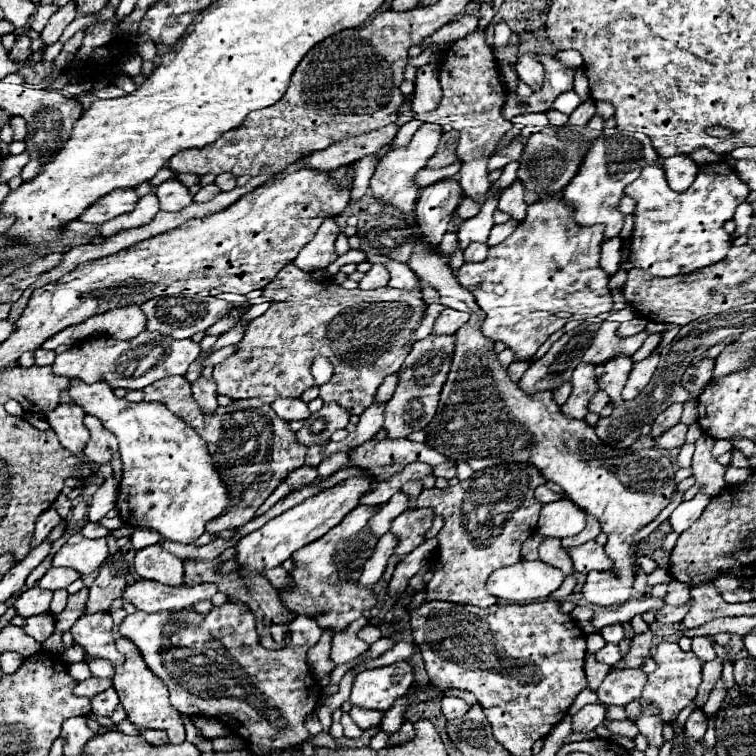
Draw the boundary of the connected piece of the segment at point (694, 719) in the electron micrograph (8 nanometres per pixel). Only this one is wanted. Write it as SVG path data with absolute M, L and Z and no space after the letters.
M697 708L697 710L693 710L693 714L685 722L685 738L703 740L705 730L707 730L707 718L703 716L703 710Z

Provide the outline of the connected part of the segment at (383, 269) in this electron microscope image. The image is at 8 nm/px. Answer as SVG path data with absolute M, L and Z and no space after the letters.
M373 264L373 268L365 274L365 278L359 282L359 288L363 290L375 290L389 284L389 270L385 264Z

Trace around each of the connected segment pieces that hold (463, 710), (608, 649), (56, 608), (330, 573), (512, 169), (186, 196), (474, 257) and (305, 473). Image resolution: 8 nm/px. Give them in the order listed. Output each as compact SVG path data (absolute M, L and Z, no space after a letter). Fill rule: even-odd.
M443 696L441 700L441 712L447 720L455 720L455 718L463 718L469 710L469 704L461 698L449 698L449 696Z
M605 644L599 652L595 652L595 658L597 658L599 662L605 662L605 664L609 664L609 666L615 666L615 664L619 662L621 654L619 654L617 644Z
M66 589L56 590L53 592L53 600L51 600L51 612L57 616L63 612L65 604L67 604L67 598L69 598L69 592Z
M361 504L361 506L353 508L325 536L321 536L319 540L307 544L295 552L295 556L293 556L295 568L291 570L293 590L281 592L281 600L283 600L283 604L287 604L287 608L295 610L297 614L317 616L321 628L345 630L365 610L375 606L373 590L367 590L353 582L345 582L345 574L349 574L353 568L361 566L373 554L377 538L373 538L369 532L365 532L365 524L373 514L375 514L375 508ZM329 540L333 544L337 544L339 548L329 548Z
M515 160L515 162L509 162L509 164L505 166L505 170L503 170L501 178L499 178L499 188L501 188L501 190L507 188L507 186L517 178L517 170L519 170L519 162L517 162L517 160Z
M169 178L161 186L157 186L157 198L159 198L161 210L167 210L167 212L177 212L193 202L189 188L181 184L177 178Z
M469 244L465 248L465 262L481 262L487 258L489 246L487 244Z
M301 466L301 468L295 470L291 476L287 476L285 482L297 490L297 488L301 488L301 486L311 484L311 480L315 480L315 476L317 476L315 468L311 468L311 466Z

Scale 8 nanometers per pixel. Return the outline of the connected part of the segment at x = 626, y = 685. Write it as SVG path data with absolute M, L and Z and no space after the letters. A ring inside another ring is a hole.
M621 668L611 670L601 686L597 688L599 702L605 706L625 706L631 700L641 696L641 690L647 682L647 674L639 668Z

